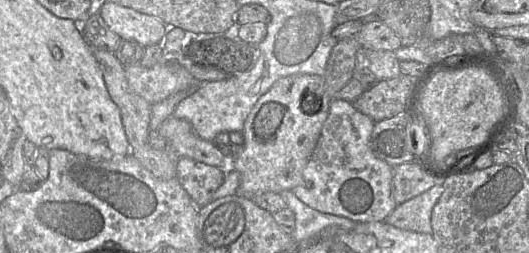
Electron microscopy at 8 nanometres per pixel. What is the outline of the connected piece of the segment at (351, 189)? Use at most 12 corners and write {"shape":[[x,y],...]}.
{"shape":[[333,99],[293,192],[322,213],[385,221],[393,167],[375,122]]}

